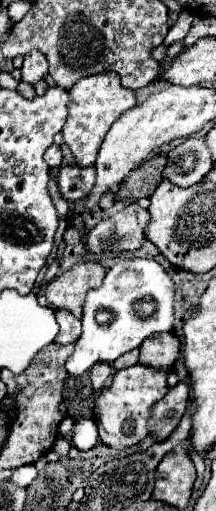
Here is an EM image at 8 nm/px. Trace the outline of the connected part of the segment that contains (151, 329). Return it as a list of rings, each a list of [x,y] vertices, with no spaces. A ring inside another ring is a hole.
[[[119,259],[103,279],[103,285],[87,293],[83,305],[83,333],[75,341],[75,351],[67,359],[65,369],[69,375],[77,377],[91,369],[95,363],[113,363],[131,349],[141,347],[141,343],[155,335],[173,331],[173,295],[175,283],[167,271],[153,259]],[[101,309],[109,309],[113,321],[99,325],[95,315]]]

